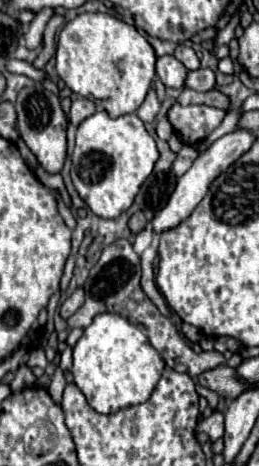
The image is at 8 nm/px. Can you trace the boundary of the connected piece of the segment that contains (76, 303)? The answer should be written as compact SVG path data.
M78 287L78 289L76 289L70 297L66 297L66 301L62 303L60 315L62 315L64 319L72 317L72 315L82 307L82 303L84 303L84 287Z

